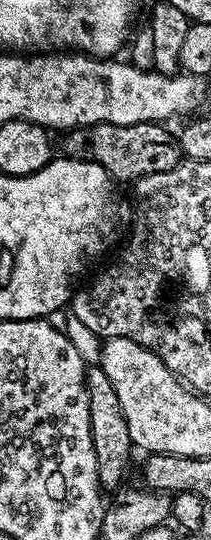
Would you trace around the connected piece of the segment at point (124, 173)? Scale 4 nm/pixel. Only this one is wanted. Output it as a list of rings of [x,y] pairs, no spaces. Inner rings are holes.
[[[102,122],[96,126],[76,126],[66,131],[63,146],[72,158],[84,158],[86,162],[101,164],[112,178],[120,183],[134,183],[136,178],[153,172],[169,172],[181,160],[181,151],[176,135],[167,131],[166,125],[158,122],[141,124],[109,124]]]

